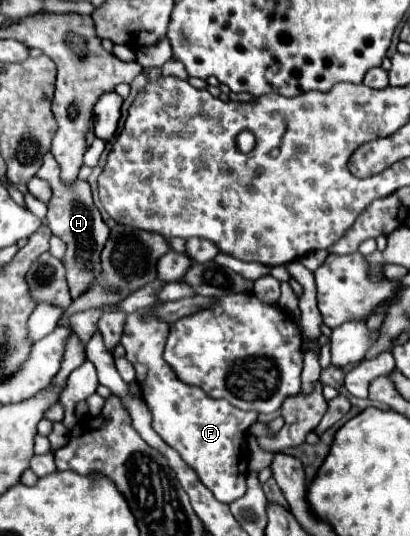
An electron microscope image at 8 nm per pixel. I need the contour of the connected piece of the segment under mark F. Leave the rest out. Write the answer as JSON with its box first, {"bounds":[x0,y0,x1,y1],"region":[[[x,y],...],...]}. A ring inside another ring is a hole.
{"bounds":[121,309,257,505],"region":[[[145,309],[127,315],[121,337],[125,357],[137,371],[141,397],[153,415],[151,427],[155,433],[181,455],[181,459],[199,475],[201,483],[215,495],[215,499],[229,505],[241,499],[247,491],[245,481],[249,473],[249,451],[245,431],[257,421],[257,413],[237,409],[225,399],[211,399],[199,387],[181,383],[163,359],[167,333],[169,325],[163,321],[159,323],[157,317],[145,317]]]}

